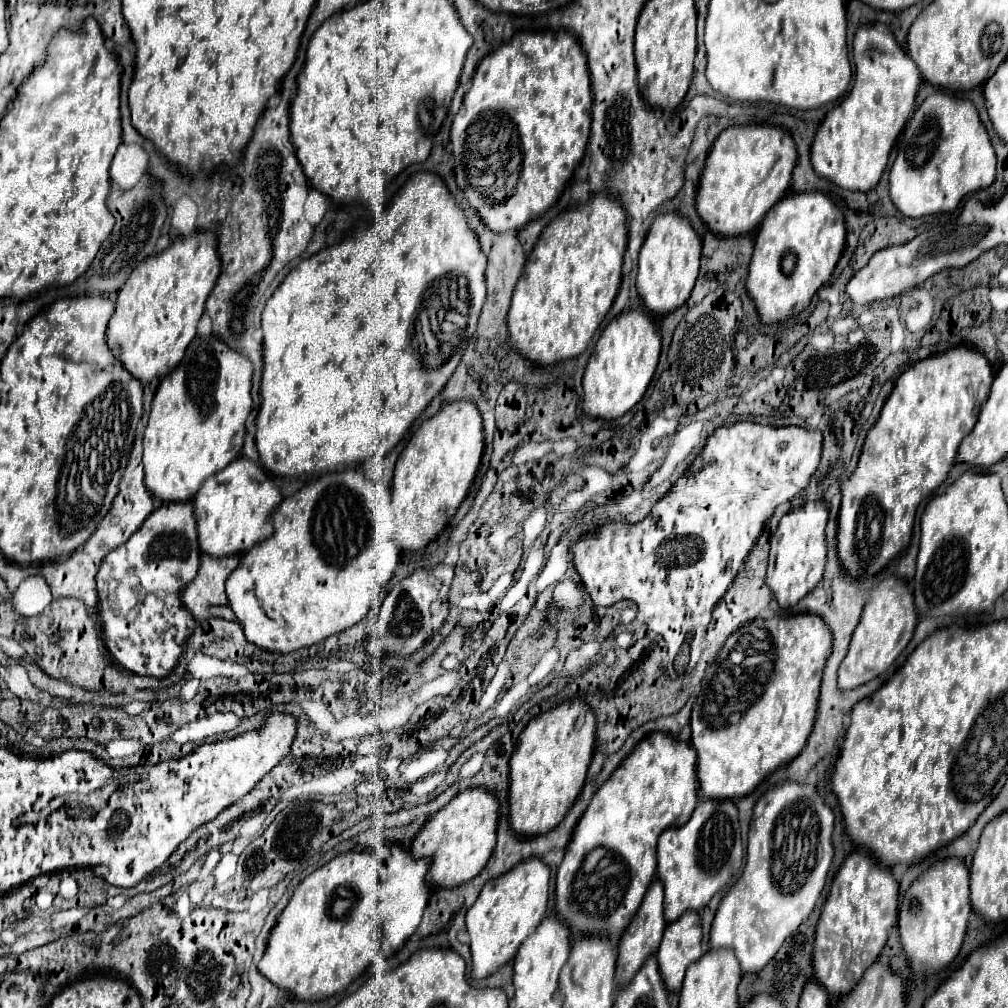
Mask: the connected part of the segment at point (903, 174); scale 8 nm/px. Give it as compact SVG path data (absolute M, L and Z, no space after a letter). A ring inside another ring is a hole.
M947 93L929 95L917 107L913 117L905 125L903 133L899 135L897 151L899 151L897 159L889 173L889 197L903 217L919 219L919 217L935 215L935 213L951 213L957 209L957 203L965 195L987 189L995 181L997 157L993 151L993 145L989 141L989 135L983 123L979 121L973 101L967 101L967 99L957 99Z

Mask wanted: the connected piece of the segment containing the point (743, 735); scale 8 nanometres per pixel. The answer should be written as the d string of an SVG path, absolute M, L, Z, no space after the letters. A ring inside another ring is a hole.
M817 615L753 619L739 627L717 653L715 663L705 671L701 693L691 713L691 745L697 749L697 779L707 799L737 799L749 795L767 773L795 759L805 747L819 701L823 667L833 651L833 635Z

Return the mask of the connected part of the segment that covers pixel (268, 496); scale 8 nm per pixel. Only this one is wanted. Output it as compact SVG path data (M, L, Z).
M243 455L229 463L223 471L211 475L201 489L197 491L193 499L195 507L195 519L197 519L197 533L199 533L199 547L207 555L237 555L245 553L249 547L253 547L257 541L269 537L273 529L269 527L269 515L271 511L281 503L281 493L275 487L275 483L269 477L263 477L263 471Z

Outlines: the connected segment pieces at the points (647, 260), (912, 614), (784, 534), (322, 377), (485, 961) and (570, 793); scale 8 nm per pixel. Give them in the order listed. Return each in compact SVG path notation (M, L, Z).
M679 211L661 213L655 217L645 243L639 251L639 271L637 271L637 291L643 297L645 307L651 313L665 315L681 307L695 285L701 259L701 239L691 227L689 219Z
M895 575L883 579L875 589L871 589L865 601L861 621L849 645L849 653L839 667L839 687L843 691L855 689L875 679L883 671L887 671L889 665L899 657L899 653L911 641L915 625L917 625L917 609L909 587L903 581L899 581Z
M809 501L803 507L787 513L777 531L773 533L769 545L769 567L767 567L767 585L775 593L775 599L781 607L791 607L799 599L803 599L813 587L819 585L825 573L827 563L827 541L825 527L829 519L829 503L827 501Z
M415 173L415 175L405 183L405 187L403 187L390 201L387 207L385 207L385 211L381 213L381 217L377 217L373 223L367 223L367 221L365 221L365 223L359 223L357 229L355 229L351 235L347 235L345 239L341 239L341 241L335 243L335 245L329 245L329 247L321 249L321 251L315 253L313 257L305 259L297 269L293 269L293 271L285 277L285 281L277 287L277 291L271 295L271 299L267 301L267 305L265 305L265 309L263 309L263 317L261 317L261 329L263 329L263 335L265 335L265 337L263 337L263 349L267 349L267 353L265 353L265 369L263 369L263 381L261 381L261 413L259 413L259 417L257 417L255 443L257 443L257 451L259 451L259 457L261 457L263 467L265 467L267 471L275 473L275 475L281 475L281 477L299 477L299 475L313 475L313 473L333 471L333 469L337 469L337 467L343 467L345 463L347 463L347 465L349 465L349 463L365 463L365 461L367 461L369 457L373 457L375 453L377 453L376 457L378 457L378 460L383 460L386 455L393 450L393 447L406 436L408 431L413 427L417 417L421 415L421 411L431 403L431 399L443 389L443 385L447 383L447 379L451 377L451 373L455 371L455 367L457 367L457 363L459 363L459 359L461 359L461 357L455 353L455 355L451 355L451 357L445 361L445 365L441 365L437 371L427 371L427 369L425 369L423 359L421 359L421 355L419 355L419 351L417 351L417 345L415 345L415 339L413 339L413 323L415 323L417 309L421 307L423 297L429 293L429 289L433 289L435 295L439 293L439 297L443 299L443 307L453 309L453 311L459 311L461 315L467 315L467 331L469 331L469 335L465 333L465 341L467 341L467 337L471 337L471 333L473 333L473 329L475 329L479 311L481 311L483 301L485 301L485 267L487 267L487 259L485 259L485 253L481 251L481 243L479 243L477 235L473 235L473 231L469 231L469 223L467 223L467 219L465 219L465 213L461 211L461 207L457 205L455 197L449 193L449 189L445 187L443 179L441 179L439 175L435 175L435 173Z
M529 857L517 863L505 875L485 883L477 901L465 915L467 933L471 939L473 977L483 979L497 971L503 963L511 961L523 939L539 925L547 909L549 867L539 857Z
M579 697L567 699L559 703L555 709L549 709L529 721L525 731L519 735L517 751L513 753L511 769L509 769L511 771L509 773L511 775L509 823L513 831L531 837L531 835L551 831L553 827L557 827L557 823L561 823L561 819L565 817L565 813L569 811L569 807L575 803L577 795L583 789L585 775L595 751L595 727L597 727L597 719L593 709Z

